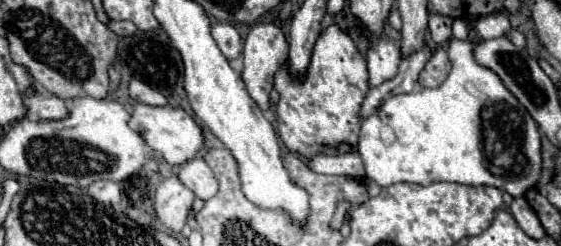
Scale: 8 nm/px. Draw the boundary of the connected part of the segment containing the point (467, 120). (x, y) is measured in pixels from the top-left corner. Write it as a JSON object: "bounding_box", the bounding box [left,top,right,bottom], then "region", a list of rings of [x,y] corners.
{"bounding_box":[359,31,541,197],"region":[[[471,31],[467,41],[449,41],[449,59],[453,69],[443,85],[435,89],[421,87],[413,93],[395,95],[381,105],[379,111],[363,119],[359,135],[359,155],[365,163],[365,173],[381,187],[401,181],[429,185],[433,181],[453,181],[463,185],[495,185],[513,197],[523,197],[541,173],[541,135],[537,123],[527,109],[507,91],[501,79],[475,63],[473,45],[479,41]]]}

